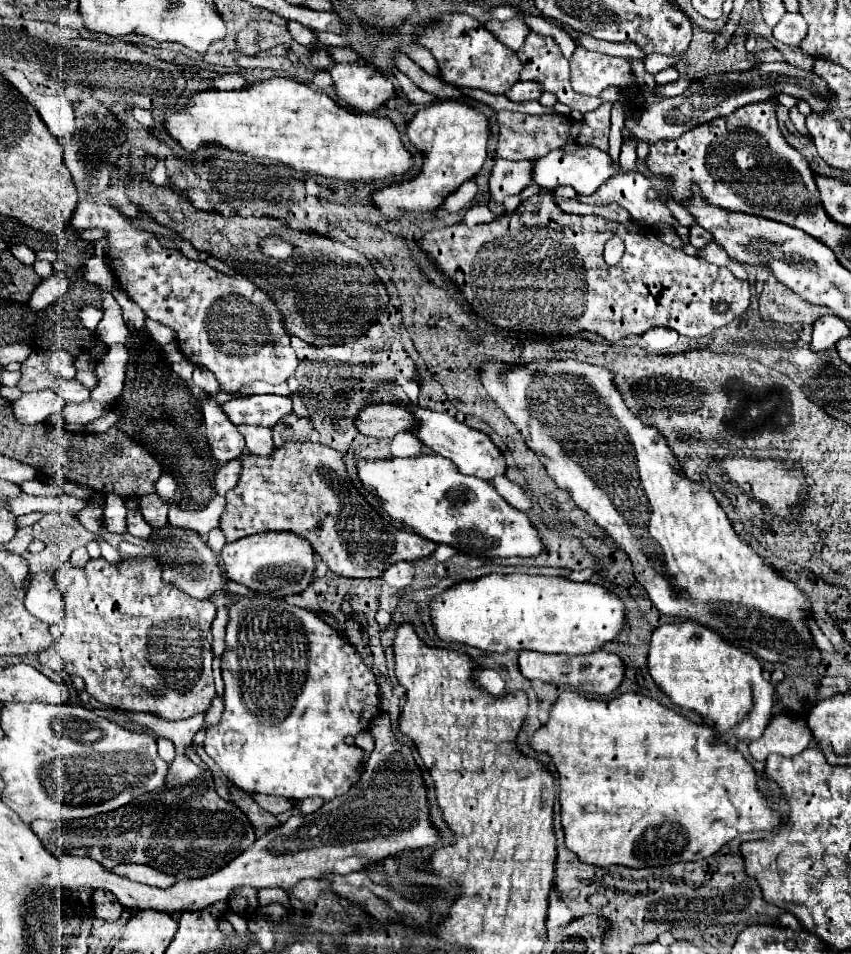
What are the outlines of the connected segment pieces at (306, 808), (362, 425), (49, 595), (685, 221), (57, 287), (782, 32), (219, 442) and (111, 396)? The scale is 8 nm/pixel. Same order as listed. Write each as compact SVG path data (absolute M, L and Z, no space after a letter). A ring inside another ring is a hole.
M303 799L303 801L299 801L295 807L299 809L299 813L303 813L303 815L307 815L307 813L313 813L313 811L317 811L319 807L323 805L323 799Z
M381 403L369 405L357 415L357 429L377 439L393 439L401 431L413 431L417 421L403 405Z
M55 569L31 575L31 587L27 589L25 607L41 621L55 625L63 619L63 599L53 583Z
M657 193L657 197L661 199L668 207L671 209L671 213L675 215L675 219L681 223L681 225L685 225L685 227L691 227L693 223L695 223L695 219L681 207L678 203L676 203L673 199L667 199L667 197L663 197L661 193Z
M53 271L53 275L49 279L43 279L41 285L33 291L33 295L29 299L29 305L35 305L35 311L41 311L47 305L51 305L53 301L57 301L65 291L67 291L65 273ZM63 285L65 285L65 289L63 289Z
M785 13L783 19L773 27L773 37L785 45L799 45L807 35L807 23L799 13Z
M201 393L199 405L203 409L207 441L213 451L213 457L223 465L231 459L237 459L245 449L245 437L239 433L237 425L229 423L225 411L221 411L221 403L215 401L211 393Z
M109 345L107 355L95 365L97 385L91 389L91 399L111 405L121 395L125 385L125 371L129 363L129 351L125 345Z

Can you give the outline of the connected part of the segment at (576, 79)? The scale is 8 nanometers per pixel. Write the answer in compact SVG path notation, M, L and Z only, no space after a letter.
M575 45L571 61L571 85L581 95L599 95L607 85L617 85L623 93L635 85L629 61L621 57L601 55Z

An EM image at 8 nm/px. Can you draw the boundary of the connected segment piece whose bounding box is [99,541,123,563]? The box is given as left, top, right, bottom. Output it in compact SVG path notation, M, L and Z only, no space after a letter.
M99 541L99 545L101 545L101 555L109 561L109 563L121 563L121 555L119 555L119 551L115 549L115 547L111 547L109 543L103 543L103 541Z

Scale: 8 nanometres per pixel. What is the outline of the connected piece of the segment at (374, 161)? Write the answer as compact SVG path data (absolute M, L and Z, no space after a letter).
M271 77L249 85L243 91L203 91L193 95L185 111L171 109L165 113L165 127L189 153L197 151L203 143L219 143L231 151L241 151L257 163L275 161L295 167L305 173L319 173L343 181L379 181L403 177L413 169L415 157L403 145L395 123L389 117L369 113L353 113L335 103L327 93L313 91L305 83L291 77Z

